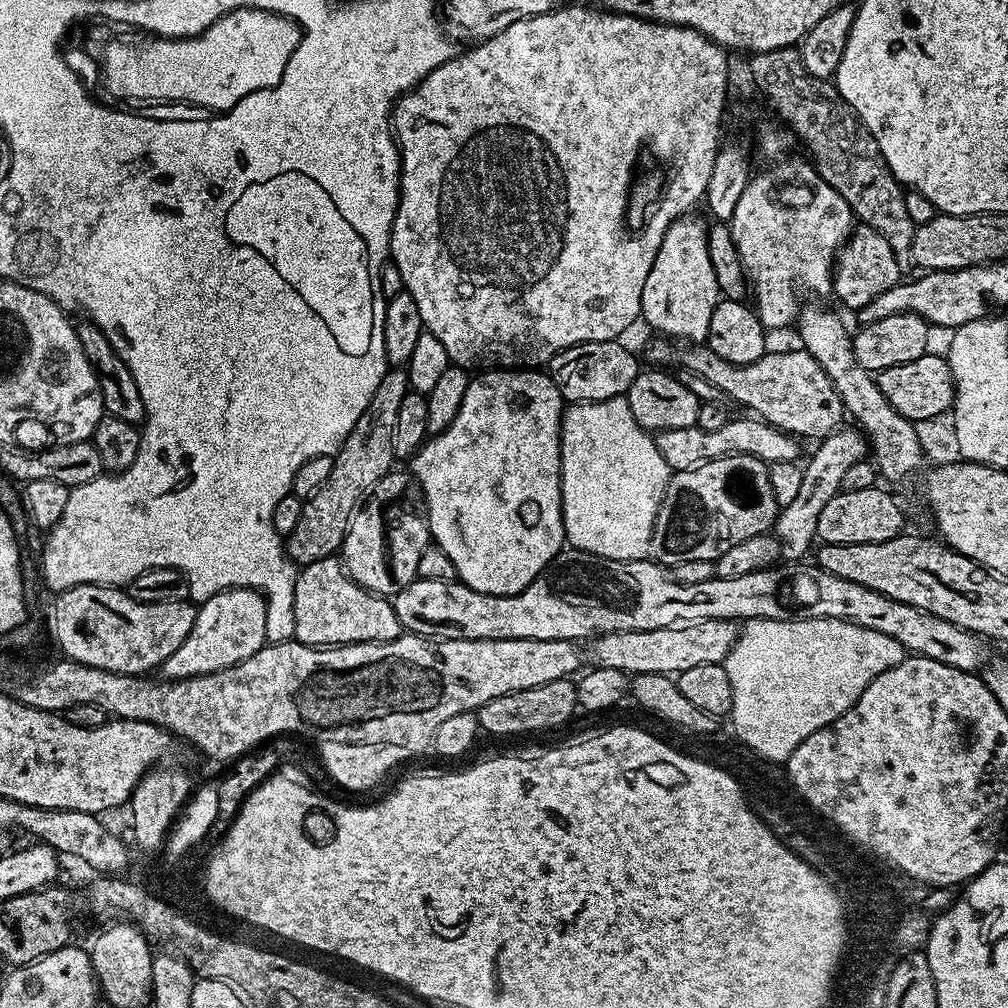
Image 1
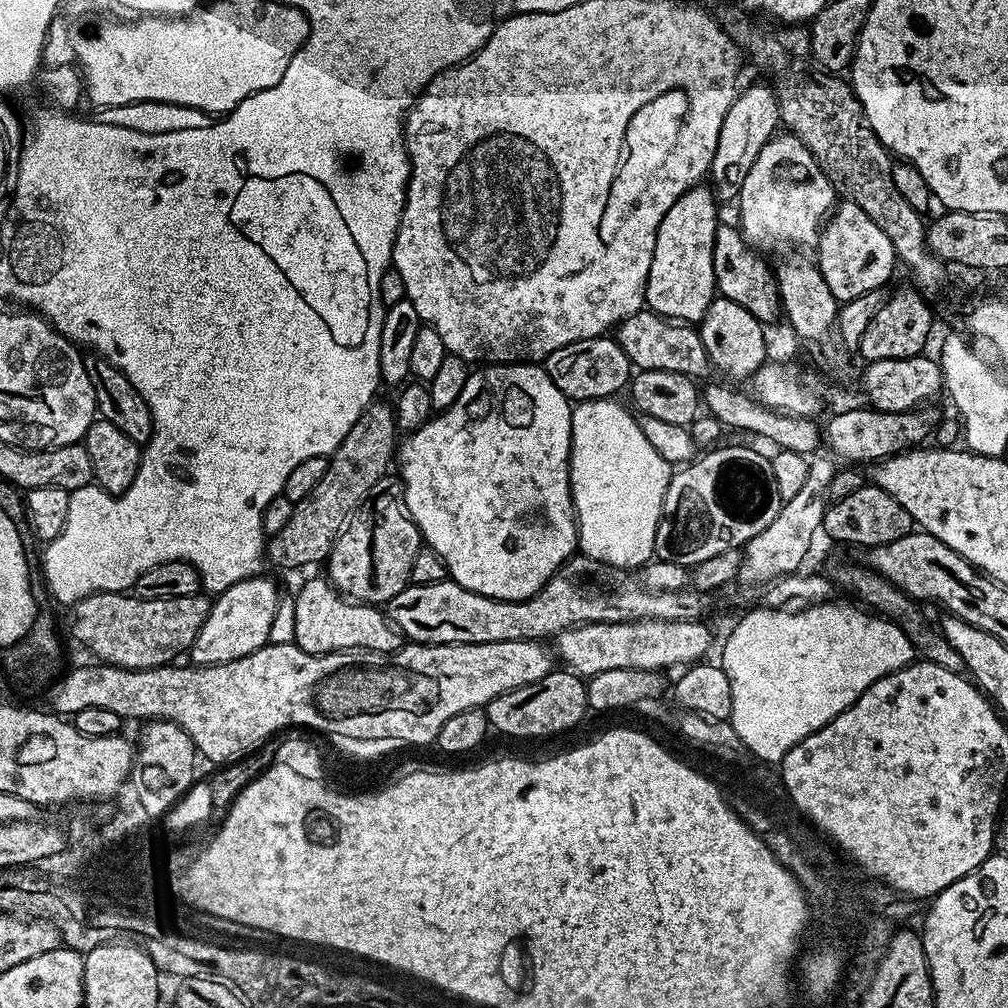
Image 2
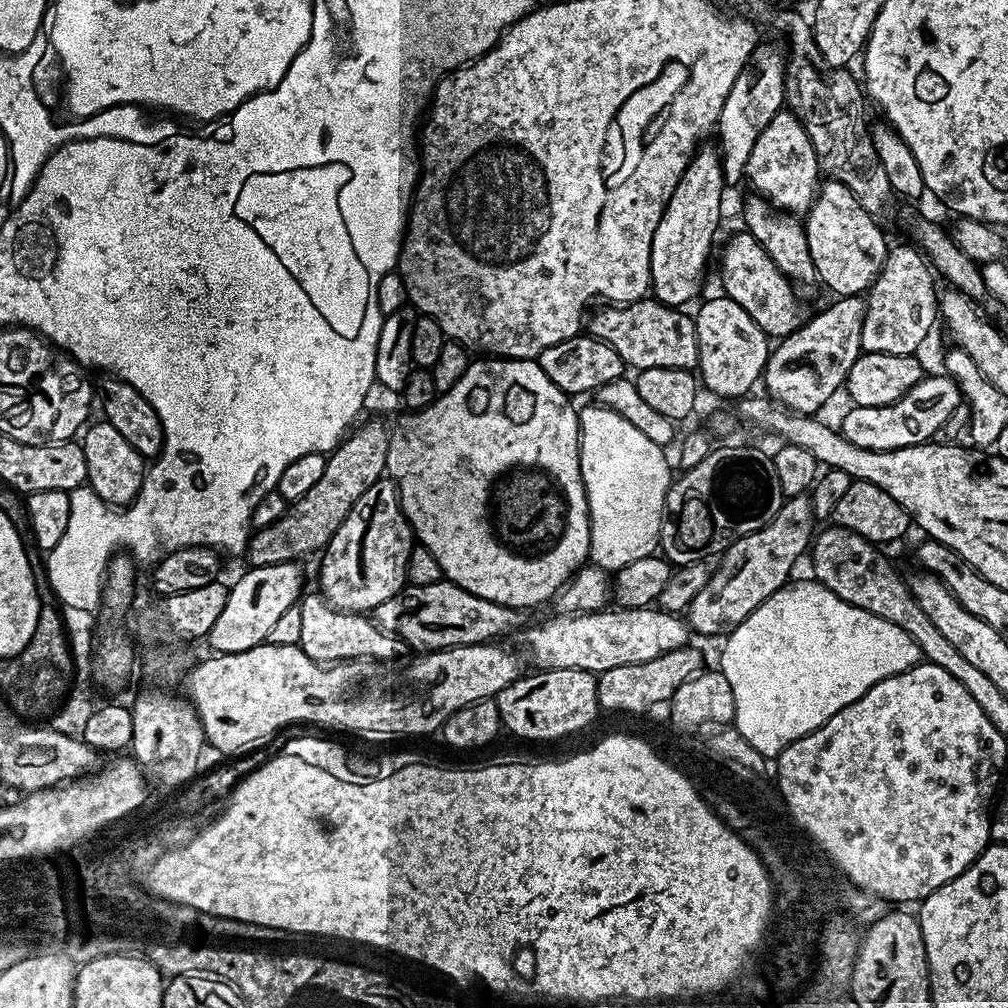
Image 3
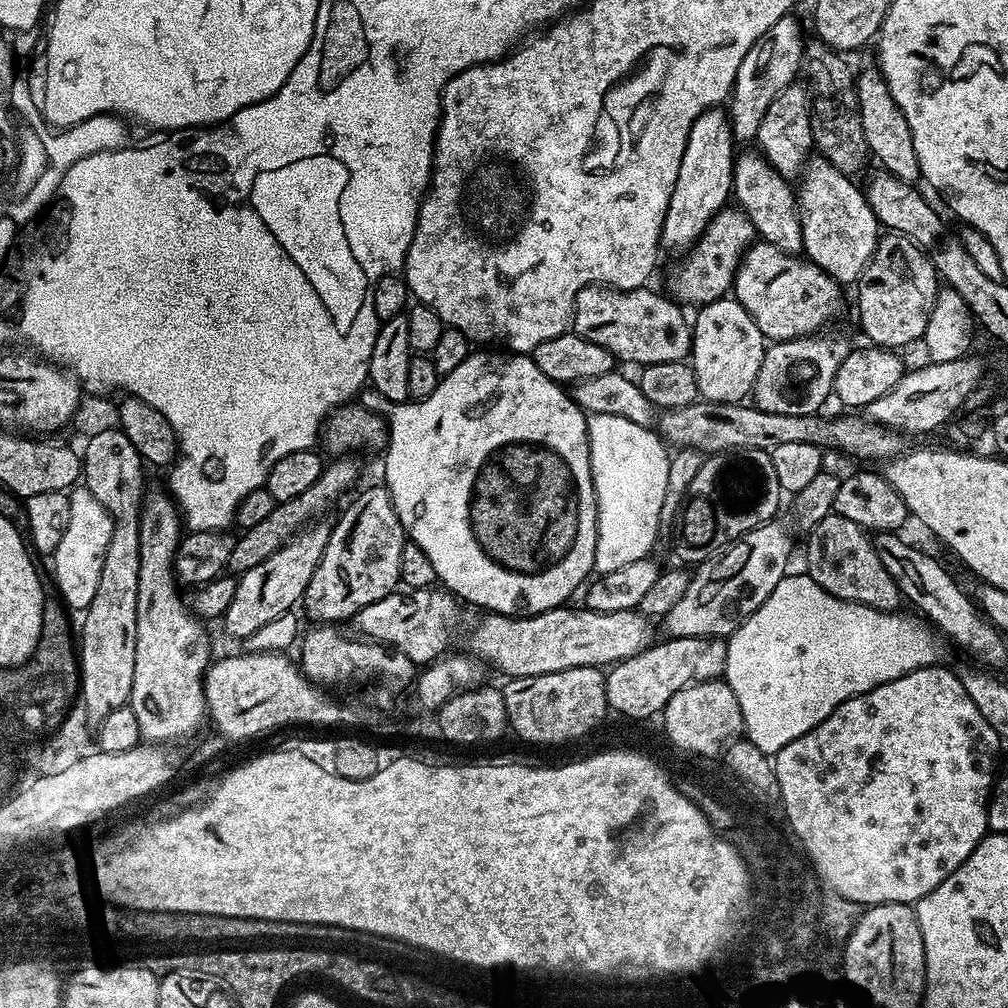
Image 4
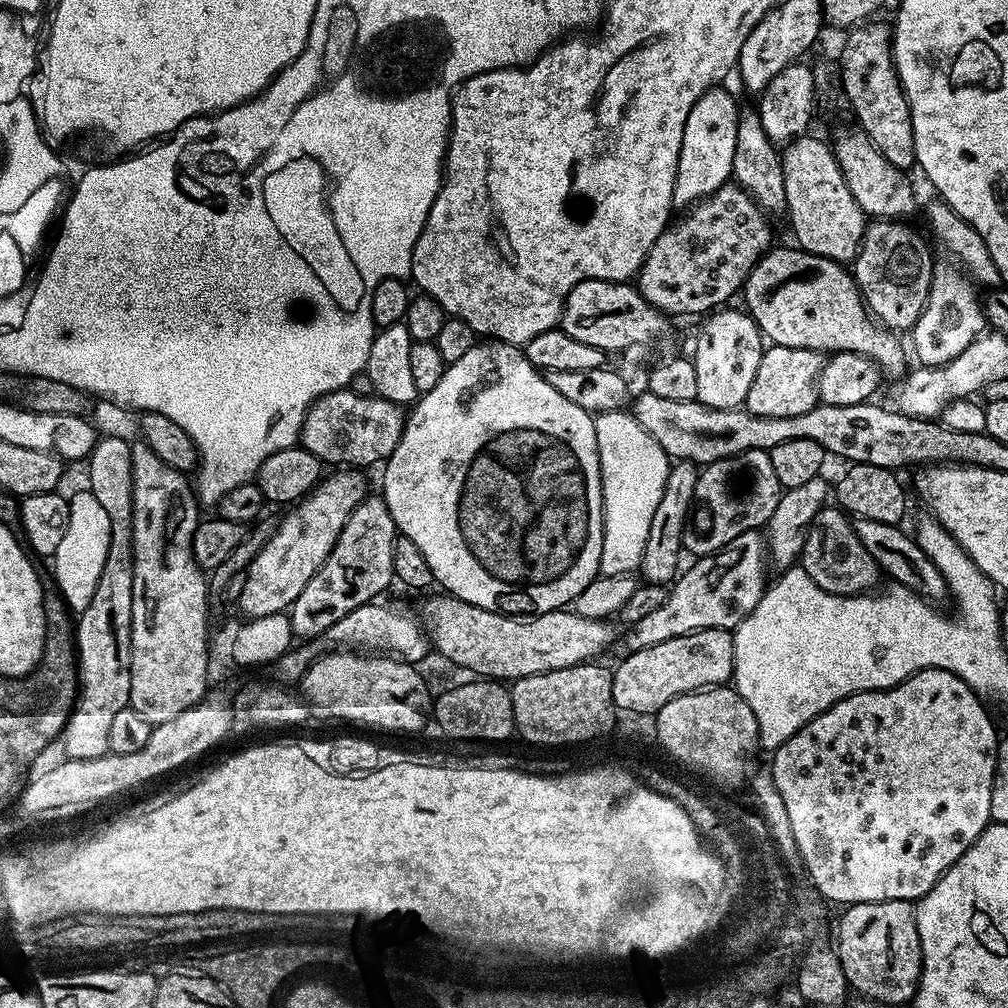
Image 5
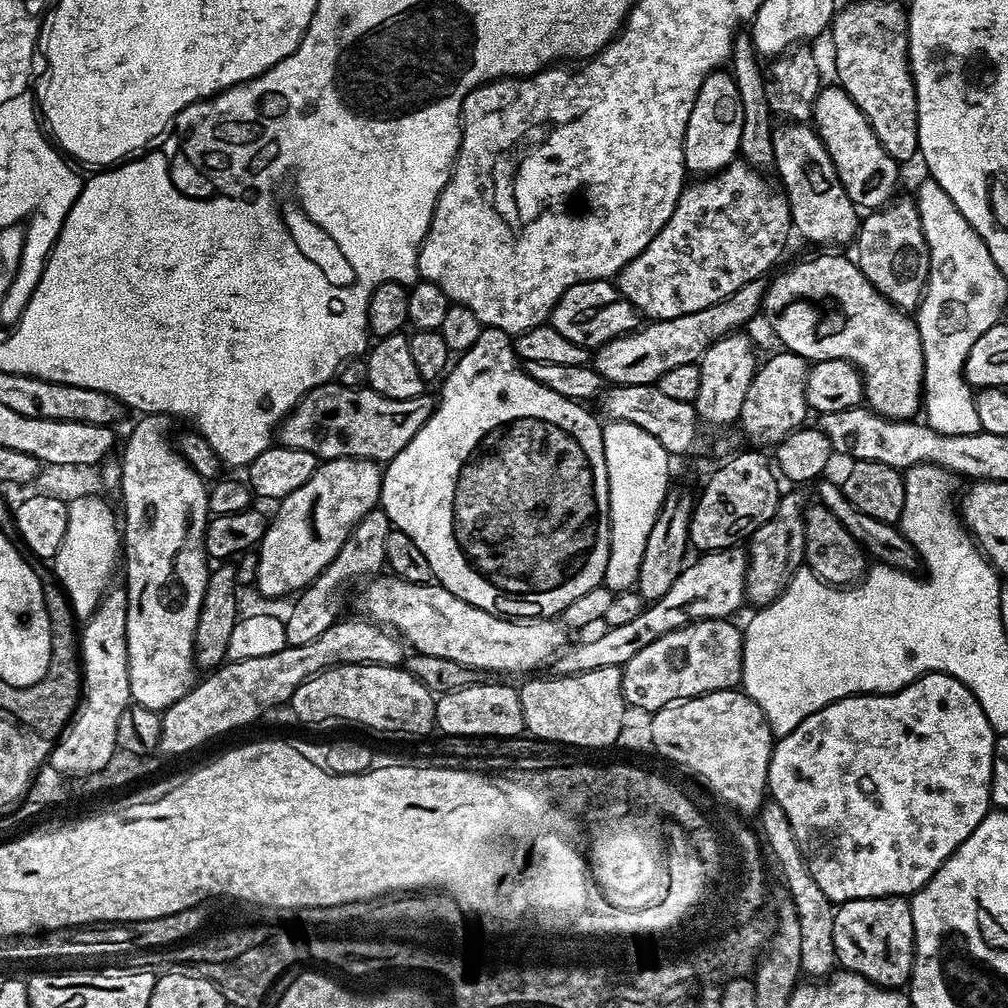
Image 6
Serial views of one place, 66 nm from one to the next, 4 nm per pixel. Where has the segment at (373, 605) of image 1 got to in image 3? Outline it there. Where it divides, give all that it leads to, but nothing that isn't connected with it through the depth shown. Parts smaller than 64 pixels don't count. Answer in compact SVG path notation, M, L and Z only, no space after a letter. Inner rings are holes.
M319 594L307 596L305 595L298 604L300 621L302 622L298 647L312 660L317 660L320 664L361 658L392 662L397 659L395 656L400 656L406 652L403 640L385 632L367 615L339 612L337 608L331 608L323 596Z

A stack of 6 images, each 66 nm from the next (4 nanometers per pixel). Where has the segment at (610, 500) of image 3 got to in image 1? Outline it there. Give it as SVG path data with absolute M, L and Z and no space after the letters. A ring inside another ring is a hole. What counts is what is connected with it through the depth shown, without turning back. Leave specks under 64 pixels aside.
M624 396L565 407L560 421L562 510L564 534L575 551L589 552L607 560L645 559L652 551L654 522L669 479L666 458L658 454L655 439L634 422L634 414L630 414L630 406Z

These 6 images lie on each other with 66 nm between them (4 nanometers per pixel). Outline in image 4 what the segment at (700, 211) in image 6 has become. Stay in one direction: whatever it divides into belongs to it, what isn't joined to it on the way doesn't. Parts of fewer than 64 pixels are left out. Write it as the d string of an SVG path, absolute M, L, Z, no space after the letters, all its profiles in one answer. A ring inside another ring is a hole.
M725 206L708 223L706 230L695 244L679 257L680 260L668 272L667 295L681 305L703 306L715 300L725 299L736 282L736 271L744 253L757 239L757 232L750 218L736 206Z

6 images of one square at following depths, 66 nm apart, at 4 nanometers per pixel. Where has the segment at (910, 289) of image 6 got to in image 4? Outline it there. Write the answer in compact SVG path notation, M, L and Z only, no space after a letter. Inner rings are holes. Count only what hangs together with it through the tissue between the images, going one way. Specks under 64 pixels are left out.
M885 231L876 244L870 262L860 275L855 285L856 308L860 311L860 328L864 331L865 341L871 342L875 347L889 350L901 350L907 344L923 341L926 322L930 322L930 314L936 305L938 295L938 277L932 259L924 249L919 248L903 232Z

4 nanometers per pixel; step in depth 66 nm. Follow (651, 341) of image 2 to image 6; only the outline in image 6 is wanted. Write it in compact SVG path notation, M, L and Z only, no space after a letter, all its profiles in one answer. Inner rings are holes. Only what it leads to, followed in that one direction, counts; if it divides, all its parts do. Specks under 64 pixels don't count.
M611 279L587 280L578 282L562 294L562 298L554 306L550 323L562 338L570 338L578 346L595 350L611 339L635 332L638 328L638 313L635 306L625 298Z

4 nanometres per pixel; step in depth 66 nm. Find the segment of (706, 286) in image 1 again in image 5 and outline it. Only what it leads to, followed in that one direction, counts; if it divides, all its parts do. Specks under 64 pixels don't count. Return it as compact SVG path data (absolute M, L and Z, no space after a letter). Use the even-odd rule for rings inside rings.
M724 86L710 88L705 96L698 98L698 102L694 102L690 110L690 118L686 118L686 130L682 130L682 150L678 154L678 170L672 195L673 209L687 210L732 180L734 146L738 142L738 122L741 111L741 105L736 105L735 98L724 89Z

